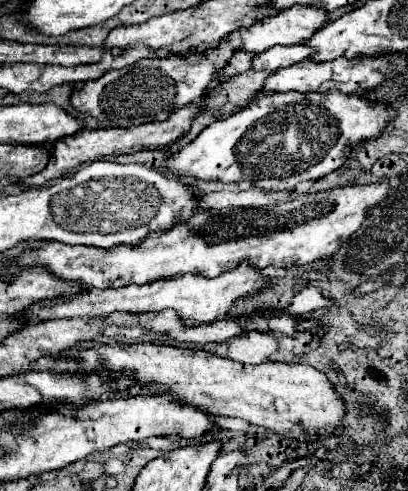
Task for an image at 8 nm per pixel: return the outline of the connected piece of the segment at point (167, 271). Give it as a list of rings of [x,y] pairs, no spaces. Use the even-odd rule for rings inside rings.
[[[386,180],[366,186],[342,186],[326,192],[314,192],[304,194],[298,200],[276,204],[276,206],[264,206],[264,208],[224,208],[224,214],[218,210],[202,210],[198,212],[188,224],[178,224],[168,232],[162,234],[150,234],[146,240],[126,246],[118,244],[112,248],[94,248],[94,246],[66,246],[60,242],[46,242],[44,248],[24,252],[20,256],[18,266],[44,266],[50,268],[56,276],[62,276],[62,280],[74,280],[84,284],[86,288],[122,288],[128,284],[148,284],[162,278],[174,278],[182,274],[200,274],[206,278],[220,276],[226,270],[236,268],[240,262],[248,260],[256,268],[268,268],[268,266],[300,266],[300,264],[312,264],[314,260],[330,258],[366,220],[368,212],[382,204],[390,192],[390,186]]]

